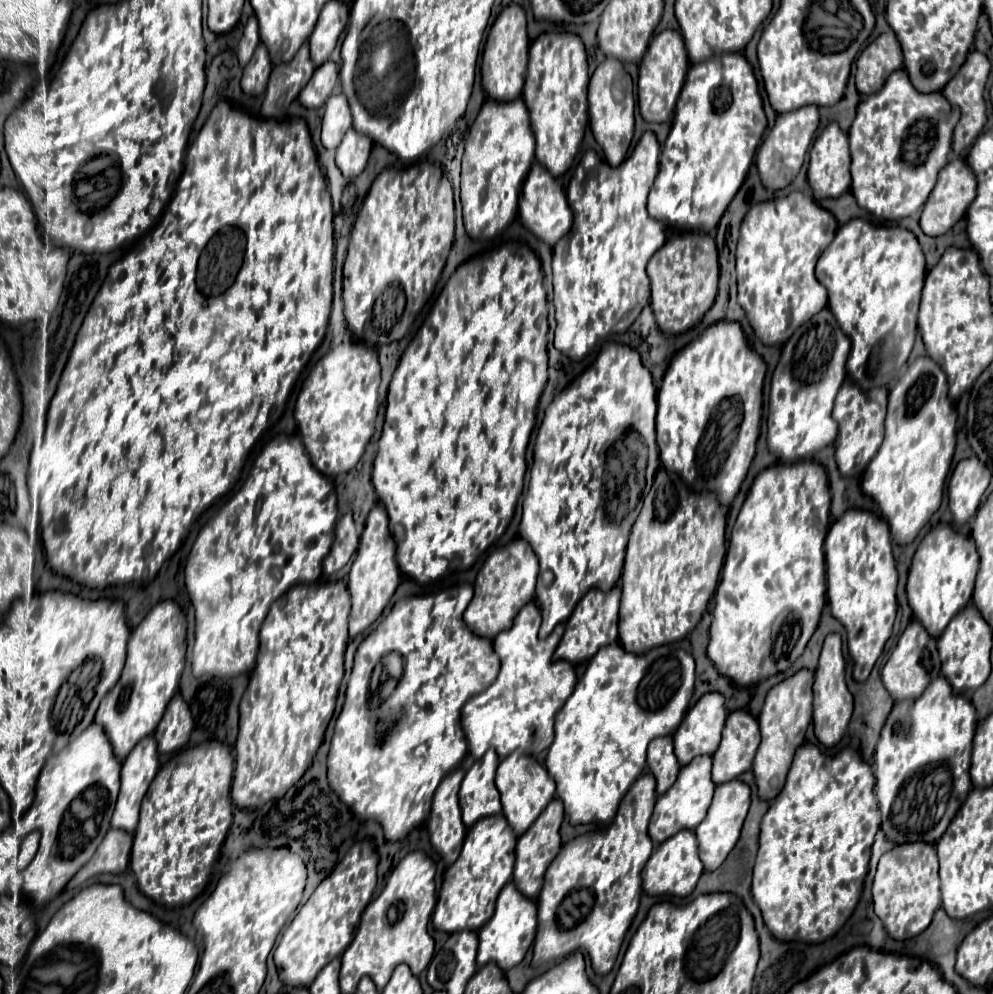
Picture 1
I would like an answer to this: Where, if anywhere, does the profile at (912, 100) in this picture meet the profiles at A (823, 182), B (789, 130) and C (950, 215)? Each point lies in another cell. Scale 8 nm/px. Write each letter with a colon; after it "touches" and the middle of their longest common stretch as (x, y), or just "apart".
A: touches (850, 161)
B: apart
C: touches (933, 186)

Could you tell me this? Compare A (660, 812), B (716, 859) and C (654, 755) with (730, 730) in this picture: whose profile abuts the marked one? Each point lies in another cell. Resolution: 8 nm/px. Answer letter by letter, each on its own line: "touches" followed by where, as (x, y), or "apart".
A: touches (711, 770)
B: touches (728, 781)
C: apart

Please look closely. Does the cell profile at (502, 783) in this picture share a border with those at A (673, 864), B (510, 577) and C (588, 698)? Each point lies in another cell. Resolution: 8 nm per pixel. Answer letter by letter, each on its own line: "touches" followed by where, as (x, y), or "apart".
A: apart
B: apart
C: touches (551, 777)

